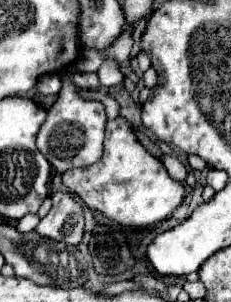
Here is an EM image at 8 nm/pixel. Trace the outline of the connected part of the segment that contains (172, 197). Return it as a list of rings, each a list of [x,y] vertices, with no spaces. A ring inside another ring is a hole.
[[[122,116],[106,122],[102,158],[94,166],[64,172],[62,184],[72,194],[78,194],[90,210],[98,210],[120,226],[130,228],[148,228],[166,220],[184,198],[184,186],[172,180],[164,164],[146,152],[146,148],[138,142],[132,124]]]

